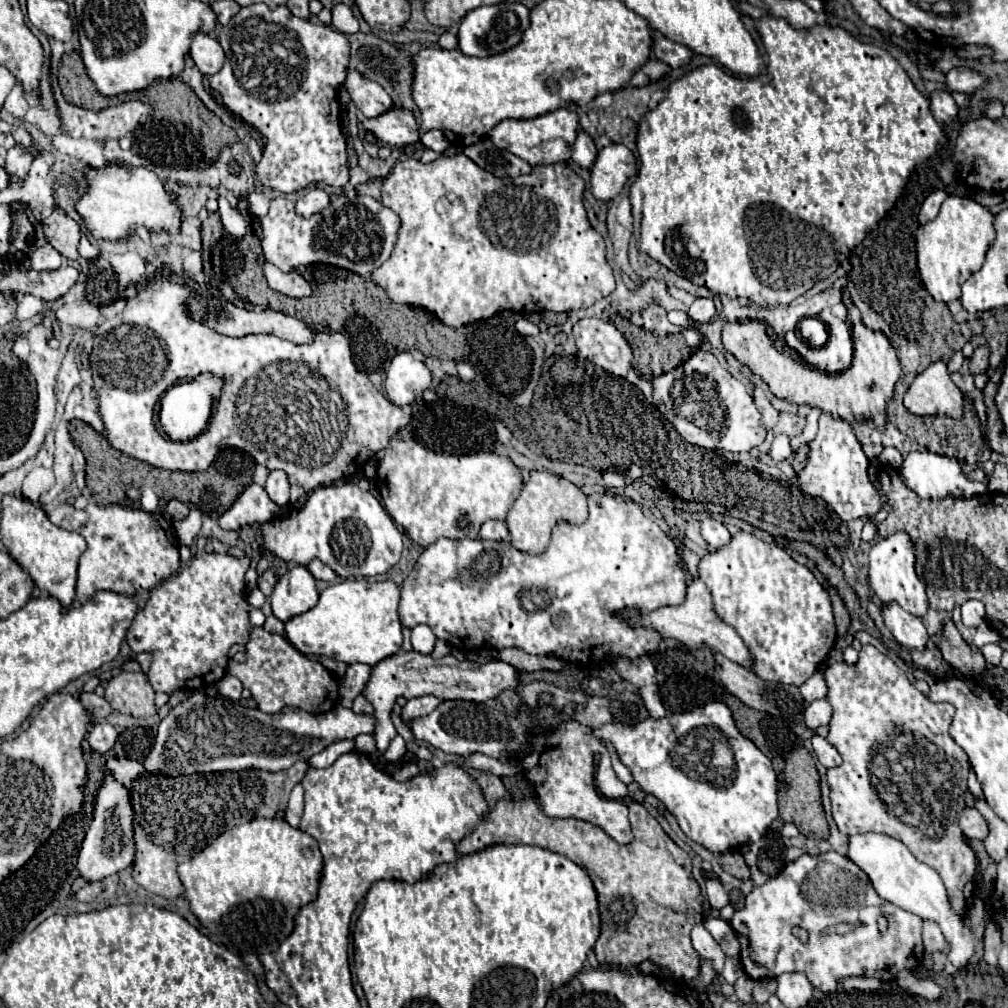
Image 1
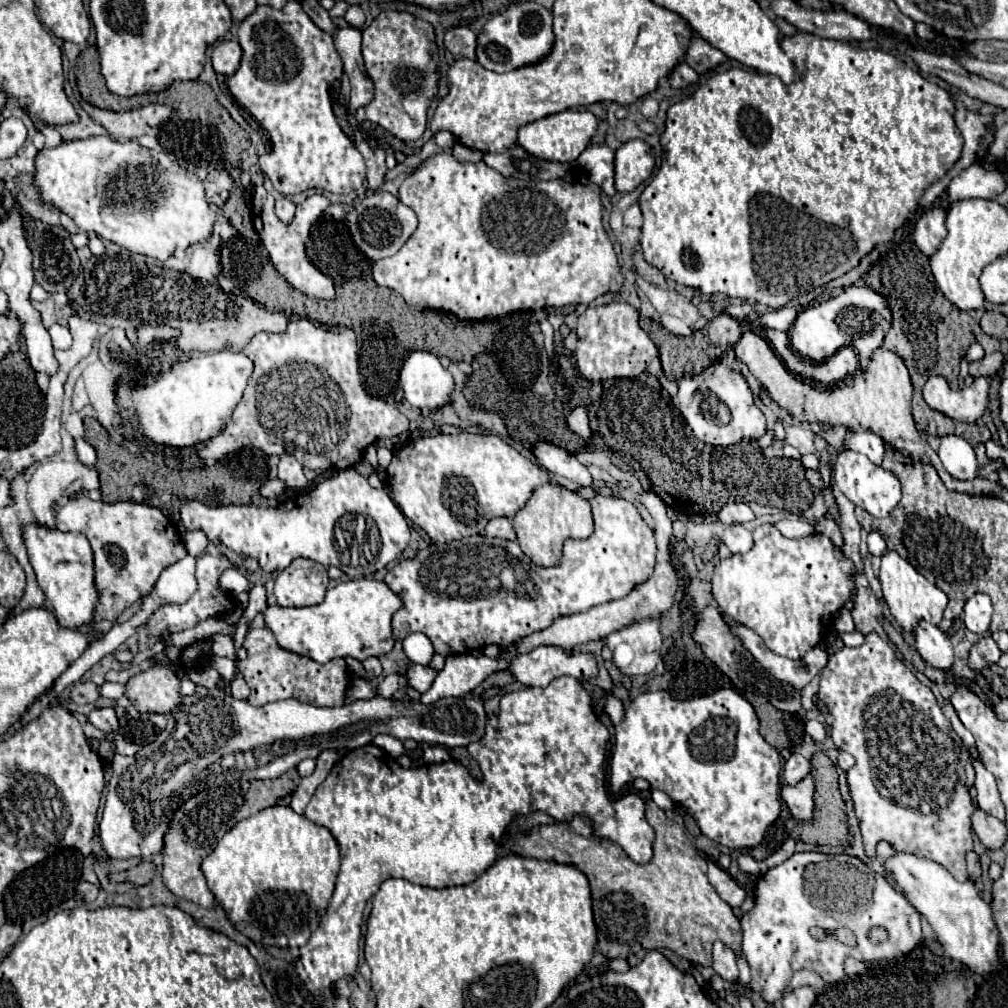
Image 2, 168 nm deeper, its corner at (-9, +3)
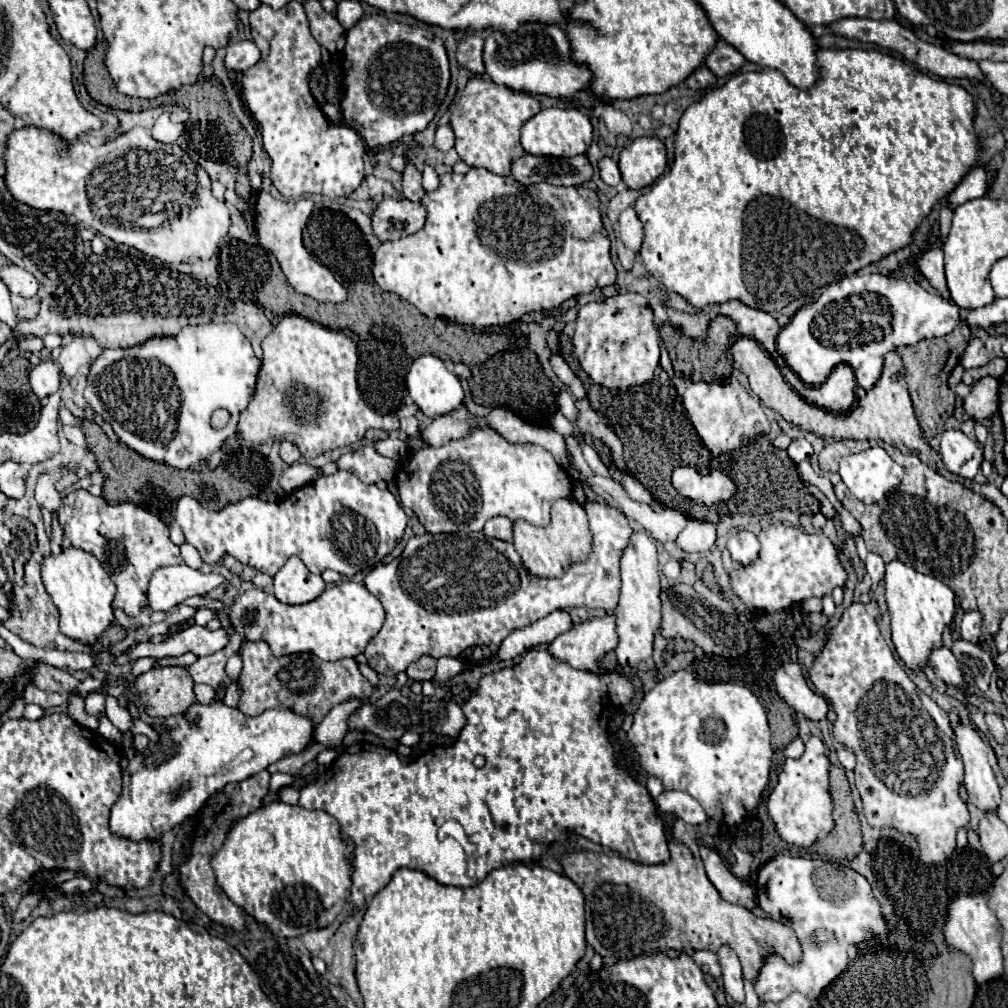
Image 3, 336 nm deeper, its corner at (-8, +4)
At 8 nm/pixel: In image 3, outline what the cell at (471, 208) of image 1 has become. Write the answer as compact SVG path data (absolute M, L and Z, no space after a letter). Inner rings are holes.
M470 168L468 174L442 174L440 176L440 188L434 192L424 194L422 204L428 210L426 224L422 230L402 240L392 240L388 244L382 244L376 254L374 254L374 280L376 284L386 290L394 292L406 302L414 304L424 316L428 318L446 318L464 326L474 326L474 328L484 328L484 326L500 326L508 324L514 320L520 320L526 312L540 312L540 310L552 310L558 308L562 302L568 298L580 296L580 294L590 294L596 286L610 286L616 282L616 268L610 260L610 240L606 234L606 228L602 226L602 216L600 216L600 202L594 190L584 190L584 188L564 188L564 186L552 186L552 184L534 184L534 198L532 198L532 188L526 188L524 184L518 184L512 176L504 178L498 176L486 168Z

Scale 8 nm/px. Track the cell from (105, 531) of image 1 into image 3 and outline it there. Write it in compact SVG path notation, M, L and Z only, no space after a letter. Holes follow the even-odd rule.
M74 490L62 498L58 522L68 542L74 548L96 556L102 568L110 574L118 588L114 608L122 608L128 616L138 616L146 606L146 588L154 570L182 564L180 548L170 540L166 524L132 502L108 504L104 498L92 496L88 490Z

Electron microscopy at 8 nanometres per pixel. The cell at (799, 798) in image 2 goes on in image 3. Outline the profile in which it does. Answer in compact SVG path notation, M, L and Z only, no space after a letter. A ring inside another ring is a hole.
M812 736L806 742L806 750L798 760L786 760L784 768L778 776L776 788L770 792L766 808L768 816L774 822L774 828L780 836L780 840L808 848L816 840L826 838L834 828L832 818L832 798L830 798L830 786L828 786L828 768L830 760L824 754L824 742L816 736Z

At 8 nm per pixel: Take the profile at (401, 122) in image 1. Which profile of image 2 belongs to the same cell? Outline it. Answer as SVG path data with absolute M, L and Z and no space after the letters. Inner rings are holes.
M383 11L371 27L363 29L363 59L365 59L365 73L375 83L375 99L369 105L357 109L357 119L377 123L401 141L419 139L425 133L427 109L431 97L435 95L435 85L437 85L437 47L435 47L433 27L427 21L423 23L419 17L411 13Z

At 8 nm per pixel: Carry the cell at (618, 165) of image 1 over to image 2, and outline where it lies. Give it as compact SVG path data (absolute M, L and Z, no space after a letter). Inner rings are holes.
M631 139L615 151L615 189L619 193L633 191L649 179L655 167L651 147L641 139Z

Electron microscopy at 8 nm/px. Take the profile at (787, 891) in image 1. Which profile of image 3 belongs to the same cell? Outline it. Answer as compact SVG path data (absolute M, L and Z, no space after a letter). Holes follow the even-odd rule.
M778 854L758 872L758 904L770 918L792 926L802 944L802 962L796 966L788 966L782 956L766 958L754 984L760 1000L782 1002L792 992L800 992L810 1000L818 998L846 968L848 944L858 944L876 934L888 934L886 920L866 878L836 862Z

